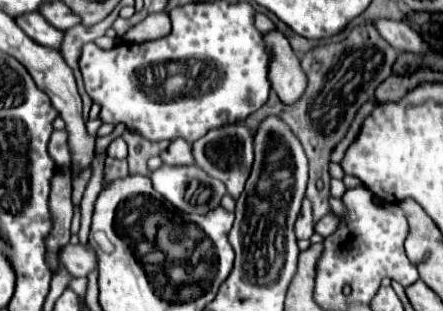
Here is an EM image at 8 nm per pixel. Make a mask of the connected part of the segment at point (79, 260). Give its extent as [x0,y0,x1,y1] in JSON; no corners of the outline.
[60,244,98,276]

